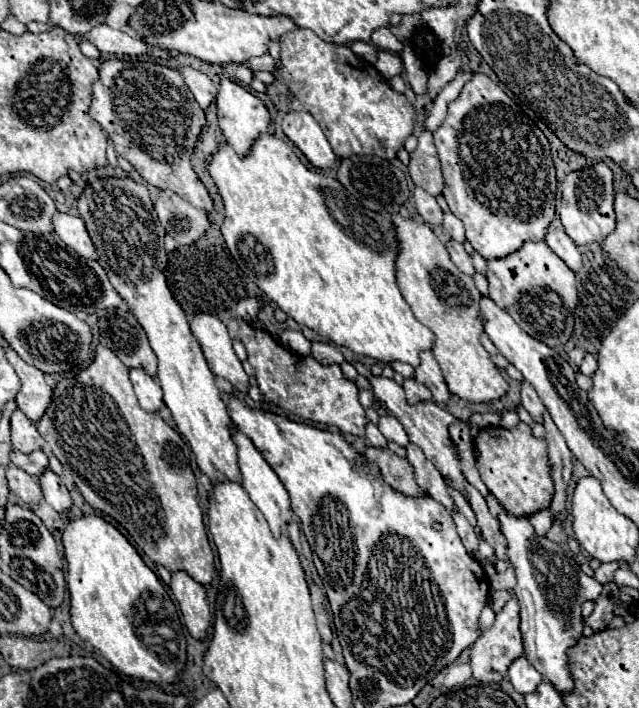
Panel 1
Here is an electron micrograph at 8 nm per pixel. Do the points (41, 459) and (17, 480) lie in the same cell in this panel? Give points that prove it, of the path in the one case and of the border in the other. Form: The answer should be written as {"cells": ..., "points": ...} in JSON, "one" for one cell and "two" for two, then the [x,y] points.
{"cells":"two","points":[[11,465],[21,468],[22,470],[24,470],[24,472],[30,474],[30,476],[38,477]]}

